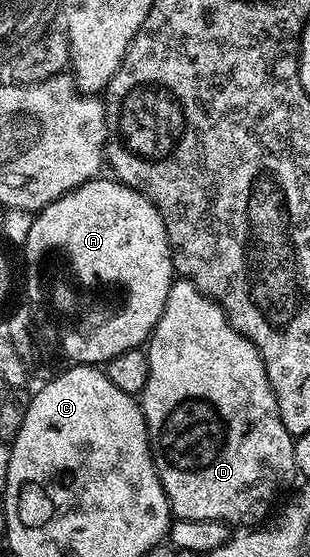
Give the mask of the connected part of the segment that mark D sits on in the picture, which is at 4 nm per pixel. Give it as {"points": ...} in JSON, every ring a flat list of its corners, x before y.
{"points":[[178,277,167,292,163,316,159,316,149,335,147,353,149,375,139,401,149,433,149,451,170,511,177,518,219,520,230,528,249,528,260,523,289,474,294,473,294,435,287,432,279,416,257,349,229,323,214,298,195,288,193,282]]}

